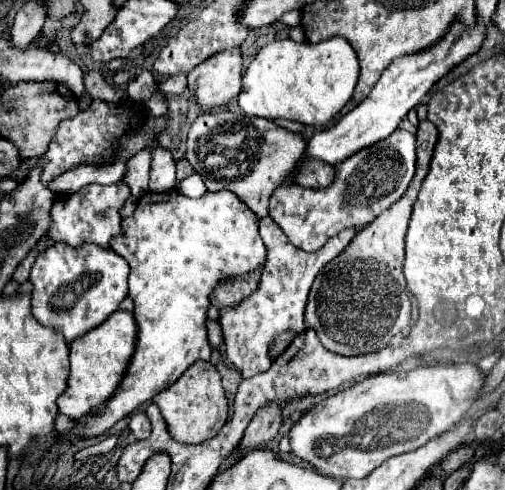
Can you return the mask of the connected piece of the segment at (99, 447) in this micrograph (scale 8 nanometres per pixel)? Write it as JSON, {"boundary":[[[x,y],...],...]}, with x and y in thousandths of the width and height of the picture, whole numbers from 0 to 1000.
{"boundary":[[[234,886],[210,892],[198,904],[184,908],[184,920],[188,920],[188,924],[180,924],[180,929],[214,924],[222,920],[232,906],[232,898],[234,898]]]}

